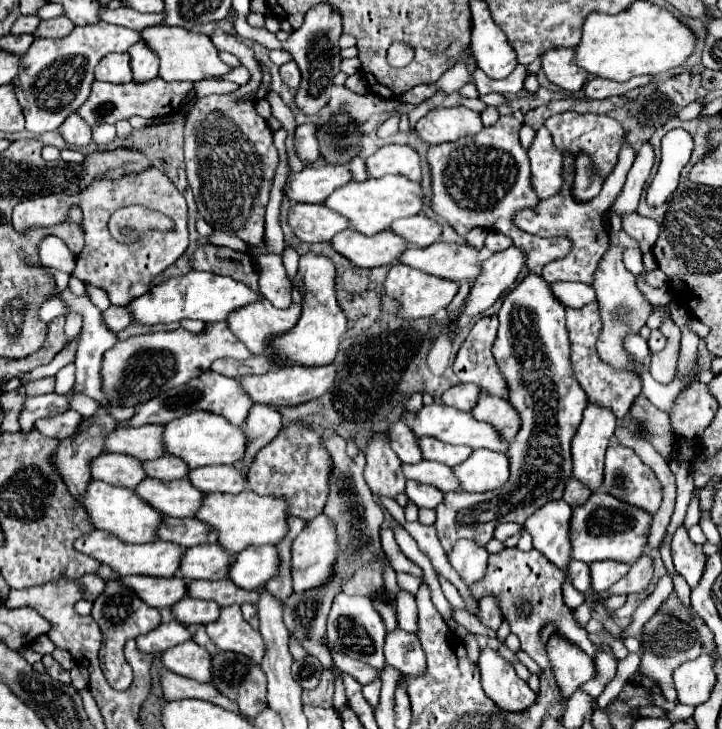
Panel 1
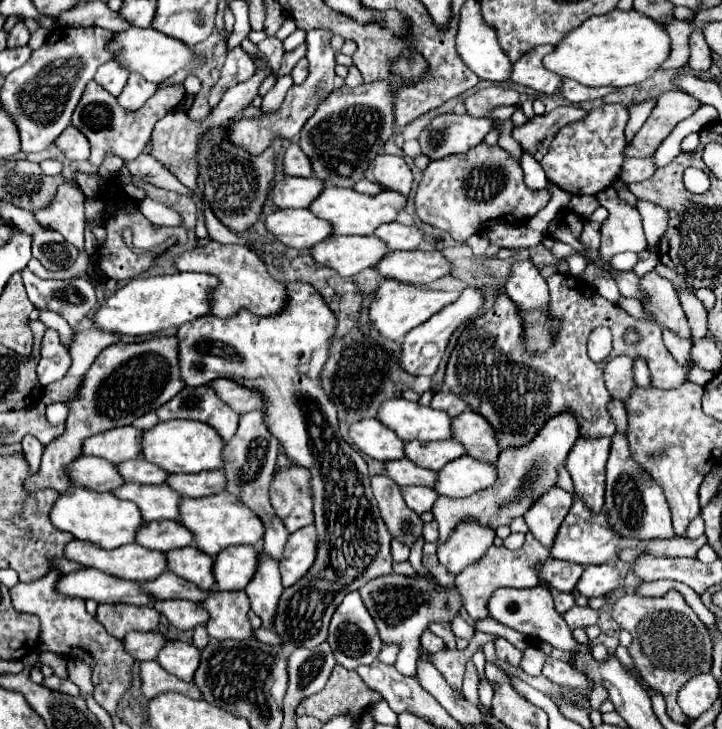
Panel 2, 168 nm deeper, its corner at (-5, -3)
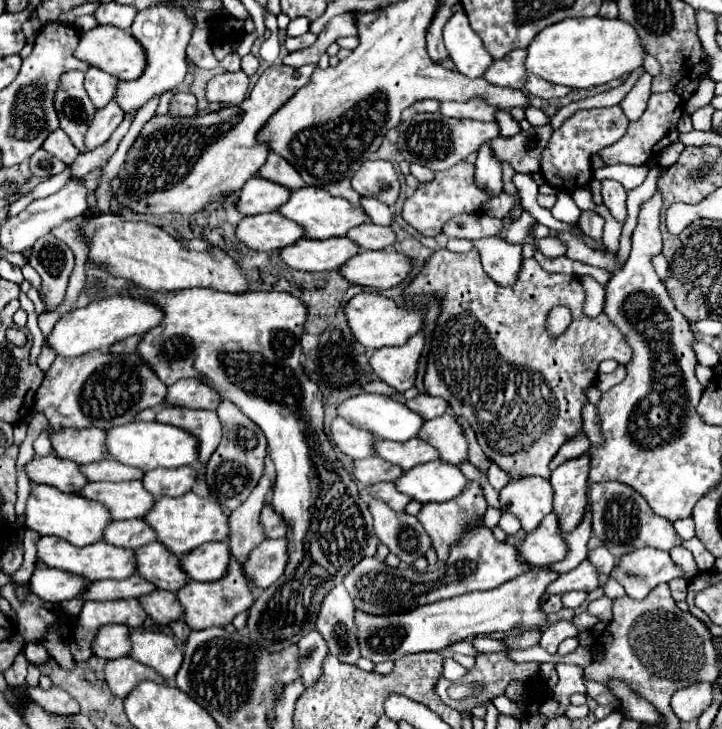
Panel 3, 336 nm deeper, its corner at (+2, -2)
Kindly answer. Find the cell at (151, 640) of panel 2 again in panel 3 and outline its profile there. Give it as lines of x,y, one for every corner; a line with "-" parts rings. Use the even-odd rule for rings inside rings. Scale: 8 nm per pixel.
104,625
94,637
92,653
102,659
118,659
130,651
130,629
122,625

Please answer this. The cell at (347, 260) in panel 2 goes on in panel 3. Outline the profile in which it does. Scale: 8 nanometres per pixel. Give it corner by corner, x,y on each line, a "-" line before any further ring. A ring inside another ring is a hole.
330,237
330,239
298,239
294,245
288,245
284,249
280,249
280,259
298,271
330,271
330,269
338,269
340,265
344,265
352,255
356,255
360,249
356,249
356,243
348,243
346,237

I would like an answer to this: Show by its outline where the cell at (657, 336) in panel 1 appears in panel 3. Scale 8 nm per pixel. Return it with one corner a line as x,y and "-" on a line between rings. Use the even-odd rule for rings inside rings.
438,249
426,261
418,277
402,289
402,295
404,299
414,295
434,295
440,301
442,309
432,331
424,389
428,395
446,399
456,415
472,425
486,457
502,471
508,471
508,475
540,475
550,479
550,461
564,441
582,429
580,409
588,403
584,389
594,383
600,361
613,359
626,365
630,359
630,347
626,345
624,335
604,313
596,319
588,319
582,313
584,289
580,281
574,275
546,273
536,259
522,259
516,283
512,287
500,287
482,269
476,249
468,253
-
556,305
566,305
572,311
572,327
558,339
552,339
544,329
544,321
548,311

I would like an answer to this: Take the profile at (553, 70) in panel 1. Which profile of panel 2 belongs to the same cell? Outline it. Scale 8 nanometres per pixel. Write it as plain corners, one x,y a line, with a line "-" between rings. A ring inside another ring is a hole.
537,46
525,56
521,56
521,60
513,64
511,80
523,86
529,86
537,92
543,92
547,96
559,94
559,84
563,84
563,78
543,68
543,56
547,52
551,52
551,46

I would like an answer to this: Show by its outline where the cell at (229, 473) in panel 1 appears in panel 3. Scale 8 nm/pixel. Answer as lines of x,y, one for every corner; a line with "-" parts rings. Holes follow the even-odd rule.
190,465
176,467
176,469
164,469
164,467
152,469
144,475
142,483
146,491
152,493
156,499
178,497
188,493
196,483
196,469

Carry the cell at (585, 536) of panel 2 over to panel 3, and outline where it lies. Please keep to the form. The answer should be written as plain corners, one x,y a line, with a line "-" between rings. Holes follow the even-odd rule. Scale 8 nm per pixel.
546,515
540,521
540,527
536,527
536,531
526,533
524,543
520,543
520,547
516,549
520,559
524,559
524,563
532,567
546,567
562,561
568,553
568,547
556,523
556,515

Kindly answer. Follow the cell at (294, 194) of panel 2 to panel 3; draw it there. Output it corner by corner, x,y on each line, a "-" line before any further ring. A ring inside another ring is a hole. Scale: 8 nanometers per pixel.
252,177
238,195
236,209
242,215
258,215
258,213
272,213
282,203
288,201
288,195
292,191
280,187
278,183
270,183
266,179

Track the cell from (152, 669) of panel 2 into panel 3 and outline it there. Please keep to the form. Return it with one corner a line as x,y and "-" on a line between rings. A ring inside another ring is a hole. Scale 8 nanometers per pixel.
120,657
120,659
108,661
104,667
104,679
106,679
110,693
116,697
126,697
128,691
132,691
132,687
136,687
136,683
140,683
144,679
164,683
164,679
154,669
134,661
130,657

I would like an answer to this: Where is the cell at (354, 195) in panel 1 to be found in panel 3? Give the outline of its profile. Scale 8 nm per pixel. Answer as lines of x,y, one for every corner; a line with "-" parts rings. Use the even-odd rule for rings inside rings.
302,187
298,191
292,191
288,203
284,203
278,209
280,215
284,215
286,219
298,223
300,227
304,227
304,235
308,239
328,239
328,237
342,237
346,235
348,229
362,225
368,215
364,213
364,209
354,207
352,203
348,203
342,197
332,197
328,195
328,191
320,189
320,187

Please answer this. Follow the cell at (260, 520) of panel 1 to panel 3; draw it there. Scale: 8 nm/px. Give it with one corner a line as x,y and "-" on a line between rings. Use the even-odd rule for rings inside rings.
188,491
180,497
172,499
156,499
148,515
142,517
156,533
156,539
164,543
168,551
172,551
176,557
182,557
184,553
196,549
202,543
208,541
222,541
224,537
230,535
228,529
228,517
222,513
220,505
214,503
212,499
198,497
196,493

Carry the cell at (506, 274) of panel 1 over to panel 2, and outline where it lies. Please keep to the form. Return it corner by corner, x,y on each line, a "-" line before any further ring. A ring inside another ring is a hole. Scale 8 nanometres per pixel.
471,288
471,290
463,290
459,300
455,300
453,304
449,304
447,308
443,308
441,312
437,312
431,320
427,320
425,324
413,328
405,340
403,340
403,356
401,356
401,364
403,368
409,372
409,374
425,374
425,376
433,376
439,368
439,362
447,350
447,344
449,344
449,338
451,334
461,326
465,324
467,320
475,318
481,310
483,310
483,302
485,302
485,294
483,290
479,288

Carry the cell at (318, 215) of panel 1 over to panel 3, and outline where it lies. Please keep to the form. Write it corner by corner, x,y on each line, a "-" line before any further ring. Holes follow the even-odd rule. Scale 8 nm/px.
274,211
244,217
236,225
236,237
240,243
254,251
276,251
304,237
304,229

